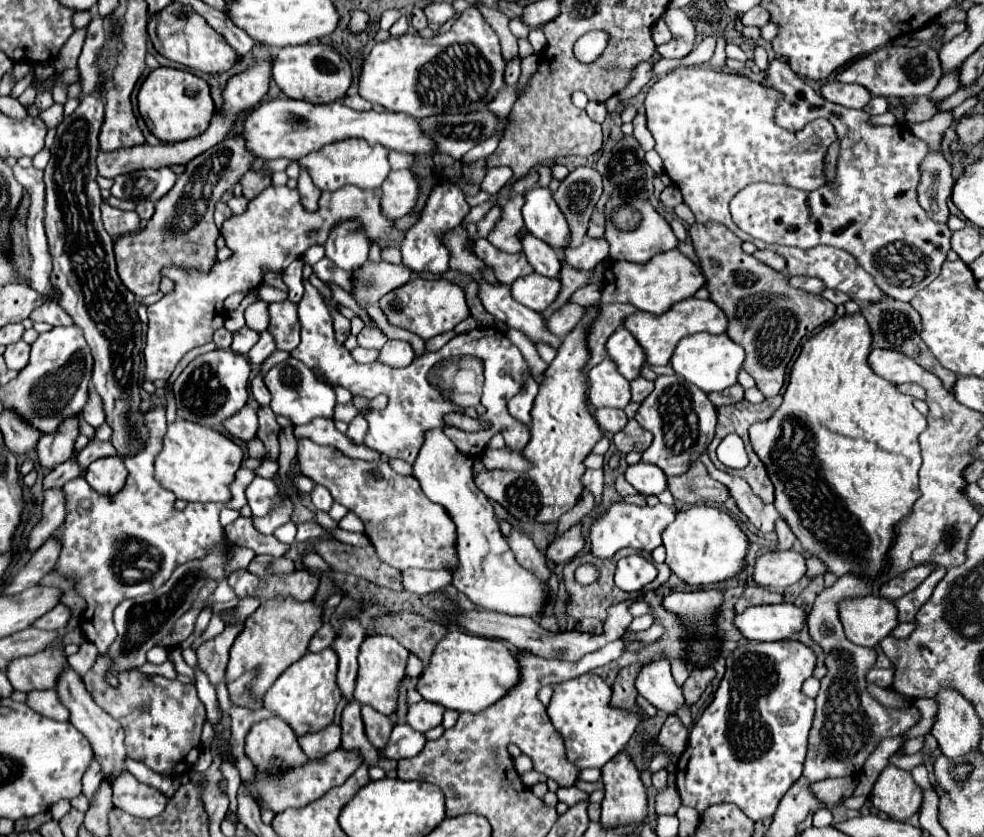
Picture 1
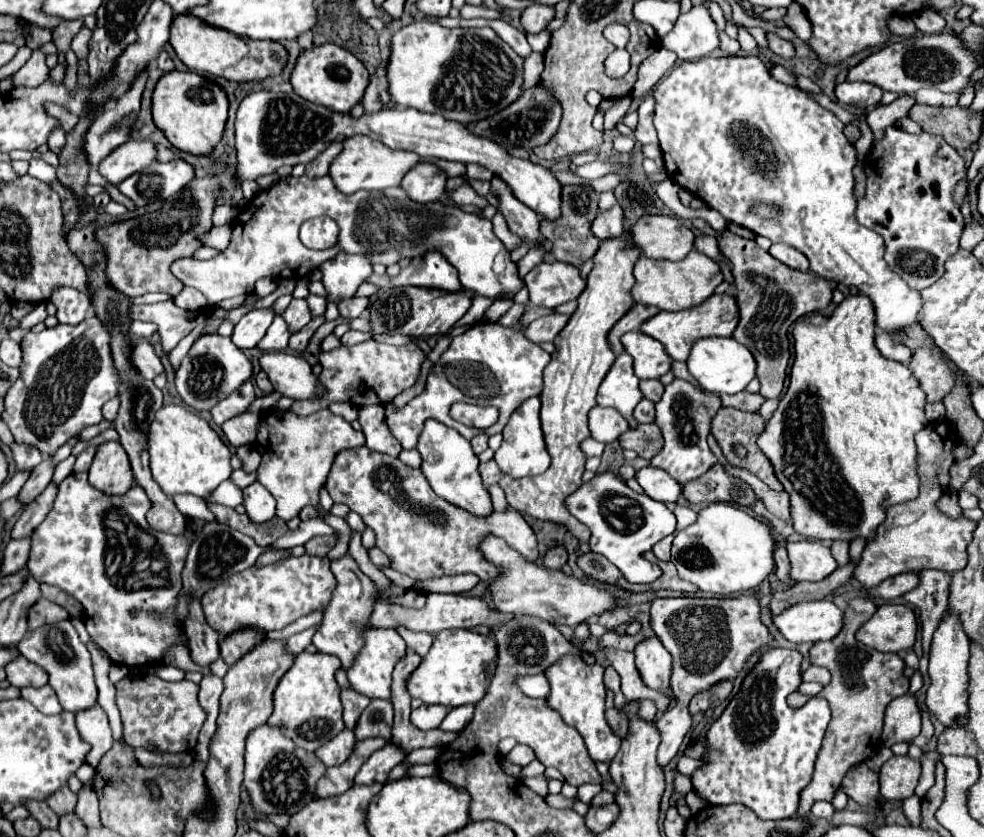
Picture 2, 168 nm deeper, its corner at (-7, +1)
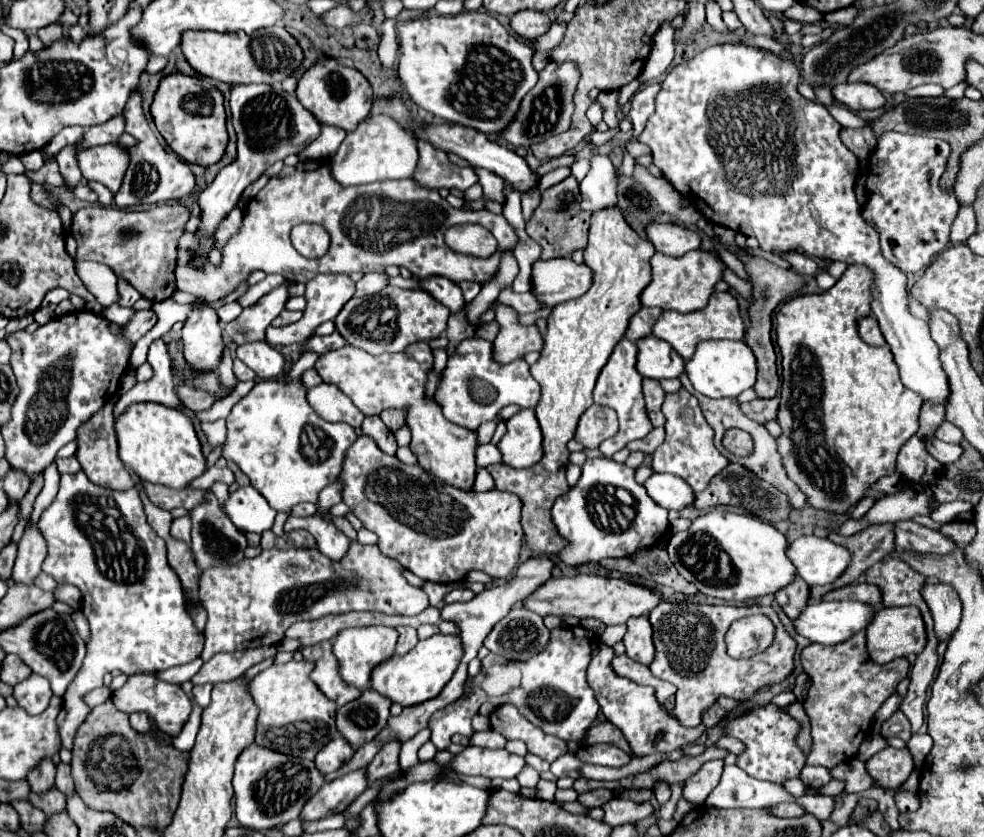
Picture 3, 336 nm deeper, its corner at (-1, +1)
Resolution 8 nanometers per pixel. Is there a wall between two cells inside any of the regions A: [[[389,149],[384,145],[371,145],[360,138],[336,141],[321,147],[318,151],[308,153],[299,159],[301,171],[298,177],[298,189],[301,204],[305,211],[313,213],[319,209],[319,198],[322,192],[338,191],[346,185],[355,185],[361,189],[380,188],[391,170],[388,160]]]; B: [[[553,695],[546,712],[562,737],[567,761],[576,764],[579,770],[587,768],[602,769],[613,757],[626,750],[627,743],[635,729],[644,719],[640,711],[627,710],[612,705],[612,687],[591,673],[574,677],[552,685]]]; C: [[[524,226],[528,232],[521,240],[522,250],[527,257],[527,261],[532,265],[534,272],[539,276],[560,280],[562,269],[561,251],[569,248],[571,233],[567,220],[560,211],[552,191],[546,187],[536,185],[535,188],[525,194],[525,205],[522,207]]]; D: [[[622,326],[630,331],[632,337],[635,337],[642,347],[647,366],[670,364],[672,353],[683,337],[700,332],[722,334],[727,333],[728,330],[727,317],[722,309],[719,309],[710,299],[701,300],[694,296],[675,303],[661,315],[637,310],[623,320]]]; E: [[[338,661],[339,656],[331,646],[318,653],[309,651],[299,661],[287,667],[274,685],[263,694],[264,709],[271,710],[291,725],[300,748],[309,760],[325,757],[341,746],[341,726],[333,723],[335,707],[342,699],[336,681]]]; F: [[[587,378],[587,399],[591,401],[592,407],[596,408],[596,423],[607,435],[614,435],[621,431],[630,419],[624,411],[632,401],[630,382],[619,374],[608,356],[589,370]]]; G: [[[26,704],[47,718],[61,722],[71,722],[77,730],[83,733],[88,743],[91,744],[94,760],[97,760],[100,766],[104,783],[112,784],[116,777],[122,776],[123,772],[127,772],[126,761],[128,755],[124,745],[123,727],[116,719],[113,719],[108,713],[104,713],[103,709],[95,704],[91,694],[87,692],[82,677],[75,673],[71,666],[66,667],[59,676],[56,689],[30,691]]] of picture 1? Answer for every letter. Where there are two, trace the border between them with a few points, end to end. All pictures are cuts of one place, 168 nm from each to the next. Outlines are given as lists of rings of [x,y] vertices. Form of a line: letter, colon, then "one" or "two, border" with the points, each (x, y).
A: two, border (301, 168), (306, 171), (313, 184), (321, 192)
B: one
C: two, border (528, 232), (537, 236), (553, 249), (560, 251)
D: one
E: two, border (332, 723), (330, 722), (319, 730), (296, 735)
F: two, border (596, 409), (607, 406), (623, 409)
G: two, border (56, 689), (60, 701), (69, 712), (70, 721)

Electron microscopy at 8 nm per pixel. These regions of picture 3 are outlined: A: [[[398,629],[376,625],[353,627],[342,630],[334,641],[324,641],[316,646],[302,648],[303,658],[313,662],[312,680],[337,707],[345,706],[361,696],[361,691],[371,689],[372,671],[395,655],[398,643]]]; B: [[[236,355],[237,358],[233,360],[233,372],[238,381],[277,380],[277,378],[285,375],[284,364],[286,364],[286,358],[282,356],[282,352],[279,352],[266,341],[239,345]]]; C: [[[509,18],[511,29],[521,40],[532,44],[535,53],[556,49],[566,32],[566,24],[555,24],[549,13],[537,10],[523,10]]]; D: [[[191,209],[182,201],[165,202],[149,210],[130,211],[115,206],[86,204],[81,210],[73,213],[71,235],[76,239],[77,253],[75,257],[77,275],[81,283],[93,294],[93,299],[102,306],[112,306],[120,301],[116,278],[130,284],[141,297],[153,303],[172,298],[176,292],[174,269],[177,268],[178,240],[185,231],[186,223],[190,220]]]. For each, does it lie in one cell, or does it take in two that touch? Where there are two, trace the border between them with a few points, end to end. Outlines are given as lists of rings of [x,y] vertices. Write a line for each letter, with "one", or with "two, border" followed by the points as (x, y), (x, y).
A: two, border (332, 642), (332, 653), (337, 659), (340, 677), (360, 691)
B: two, border (237, 356), (248, 367), (257, 378)
C: two, border (553, 23), (542, 34), (531, 43)
D: two, border (77, 261), (91, 260), (104, 263), (116, 277)

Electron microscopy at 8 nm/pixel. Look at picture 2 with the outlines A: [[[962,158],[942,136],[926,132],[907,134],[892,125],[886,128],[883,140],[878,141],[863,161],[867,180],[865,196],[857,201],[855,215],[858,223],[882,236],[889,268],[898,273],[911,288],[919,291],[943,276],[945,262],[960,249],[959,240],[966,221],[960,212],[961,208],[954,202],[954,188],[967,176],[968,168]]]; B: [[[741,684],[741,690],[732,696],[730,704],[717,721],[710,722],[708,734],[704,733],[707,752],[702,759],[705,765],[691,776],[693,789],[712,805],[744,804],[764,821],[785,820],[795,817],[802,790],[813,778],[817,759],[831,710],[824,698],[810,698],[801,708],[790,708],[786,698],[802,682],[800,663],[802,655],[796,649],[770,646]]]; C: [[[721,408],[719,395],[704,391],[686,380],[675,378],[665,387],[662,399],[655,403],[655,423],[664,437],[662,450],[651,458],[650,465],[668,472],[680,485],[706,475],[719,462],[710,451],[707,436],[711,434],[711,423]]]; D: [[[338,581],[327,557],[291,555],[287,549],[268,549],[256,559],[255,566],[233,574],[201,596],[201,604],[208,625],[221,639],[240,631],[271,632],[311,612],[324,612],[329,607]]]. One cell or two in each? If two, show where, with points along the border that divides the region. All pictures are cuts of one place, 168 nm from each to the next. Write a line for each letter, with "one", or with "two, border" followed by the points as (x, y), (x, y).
A: one
B: one
C: one
D: two, border (290, 555), (261, 567), (255, 565)

